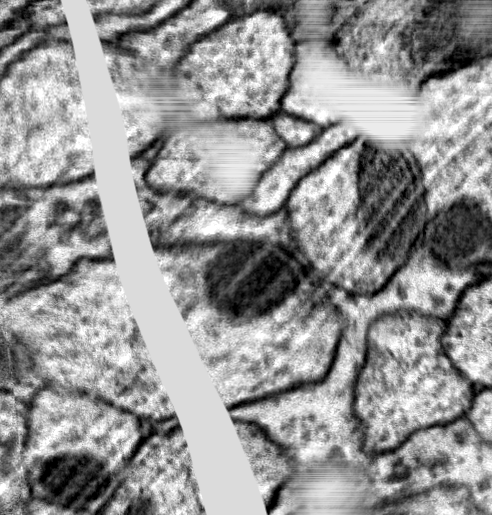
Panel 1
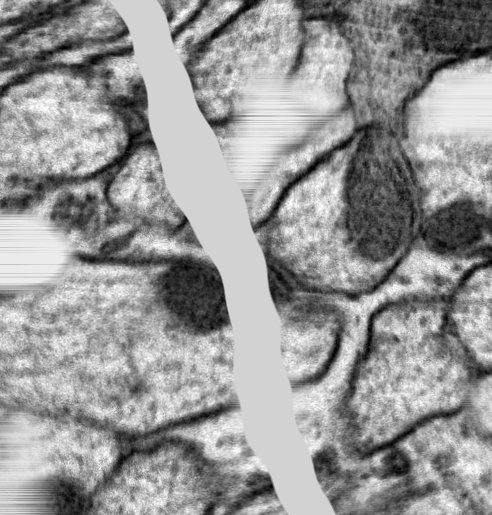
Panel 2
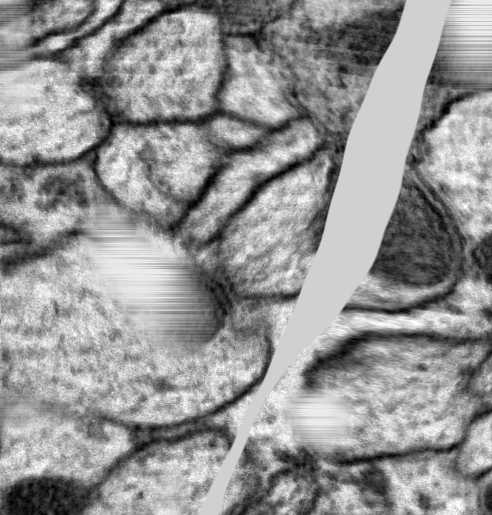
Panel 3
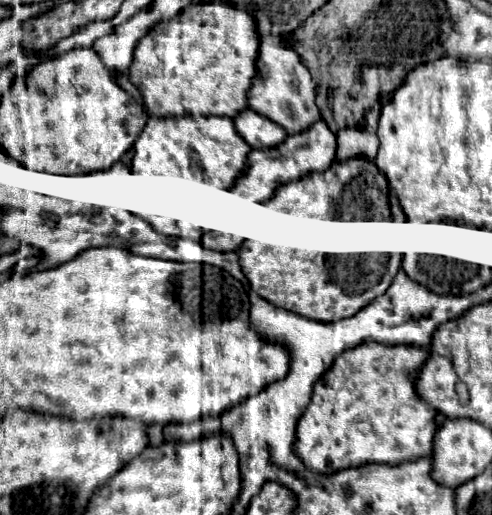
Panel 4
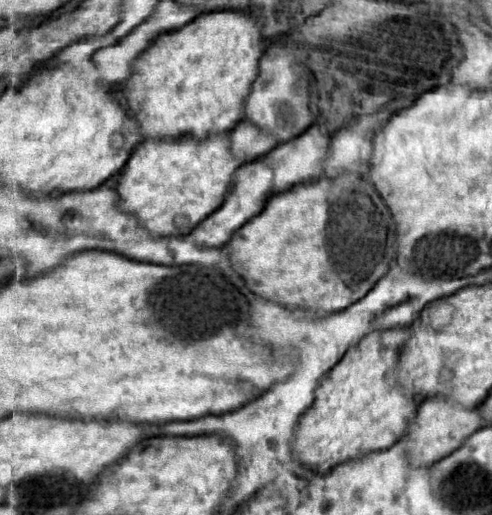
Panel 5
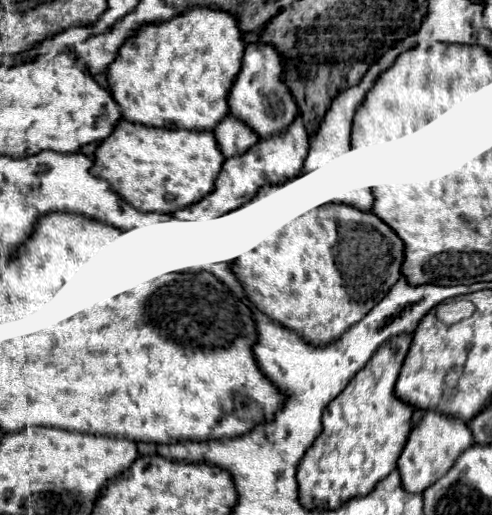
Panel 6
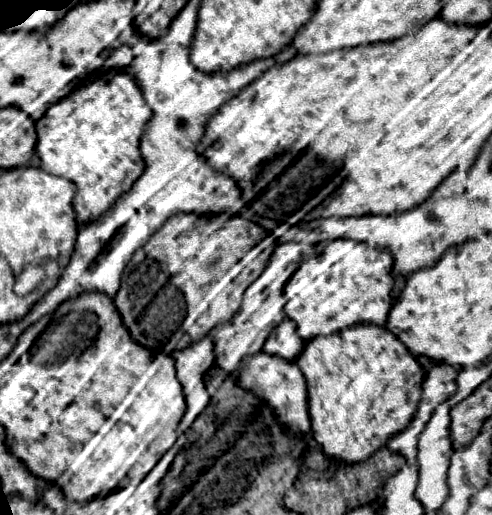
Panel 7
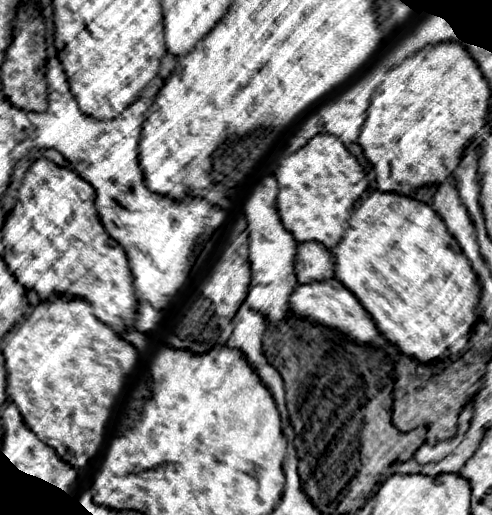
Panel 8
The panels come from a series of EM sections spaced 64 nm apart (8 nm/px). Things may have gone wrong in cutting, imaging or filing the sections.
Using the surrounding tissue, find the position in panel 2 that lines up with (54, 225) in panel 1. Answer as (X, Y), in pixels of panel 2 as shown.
(58, 217)

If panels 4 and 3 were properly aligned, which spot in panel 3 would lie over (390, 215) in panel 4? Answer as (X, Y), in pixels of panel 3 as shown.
(432, 234)

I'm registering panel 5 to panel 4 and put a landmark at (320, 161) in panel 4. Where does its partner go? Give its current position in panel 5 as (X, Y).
(314, 166)

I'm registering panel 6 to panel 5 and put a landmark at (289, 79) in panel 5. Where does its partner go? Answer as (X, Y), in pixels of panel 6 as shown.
(277, 67)

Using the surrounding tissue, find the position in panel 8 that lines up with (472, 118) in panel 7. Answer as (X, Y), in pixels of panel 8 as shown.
(336, 33)

